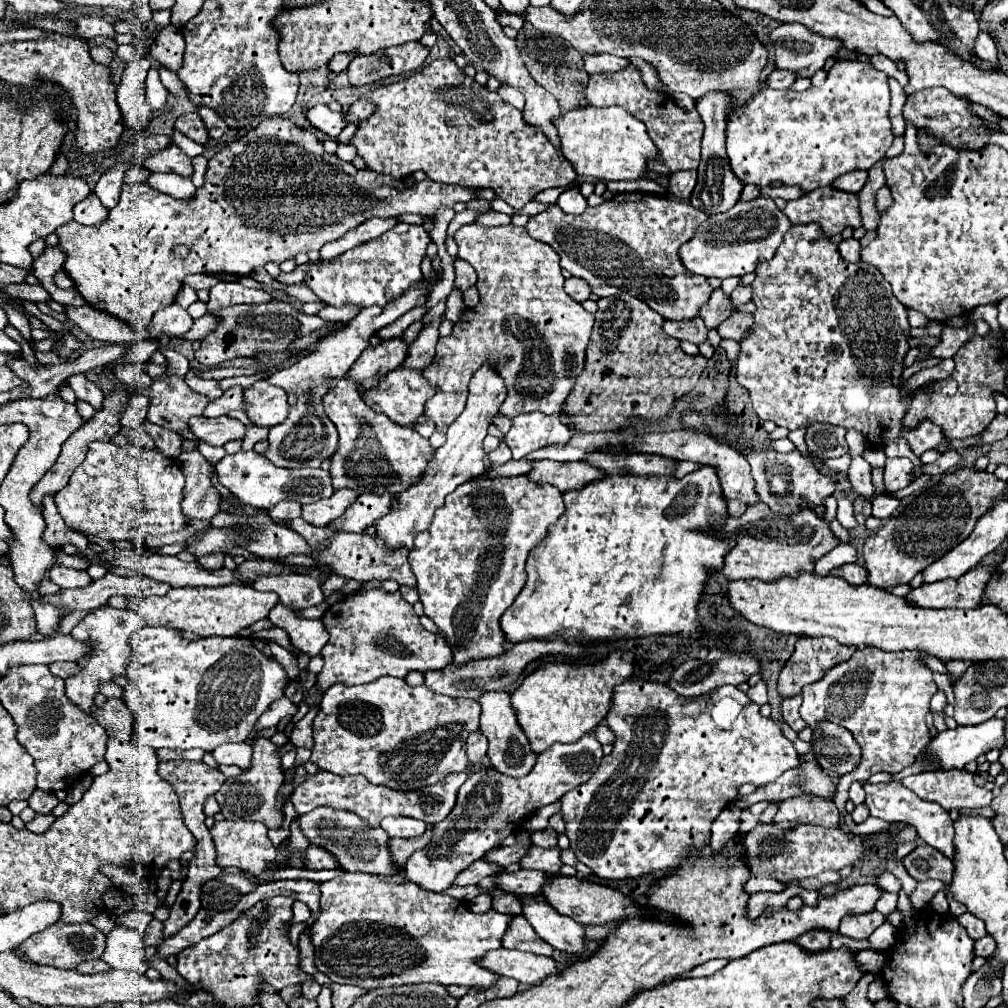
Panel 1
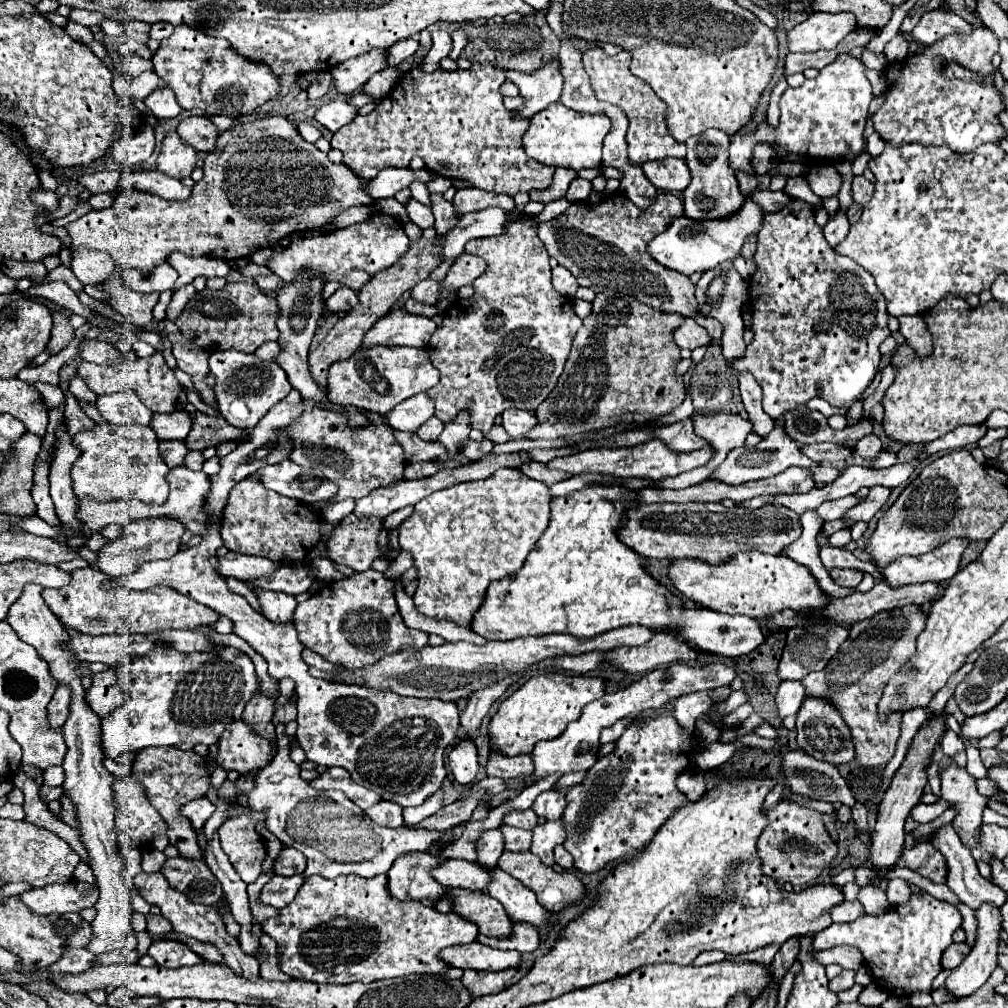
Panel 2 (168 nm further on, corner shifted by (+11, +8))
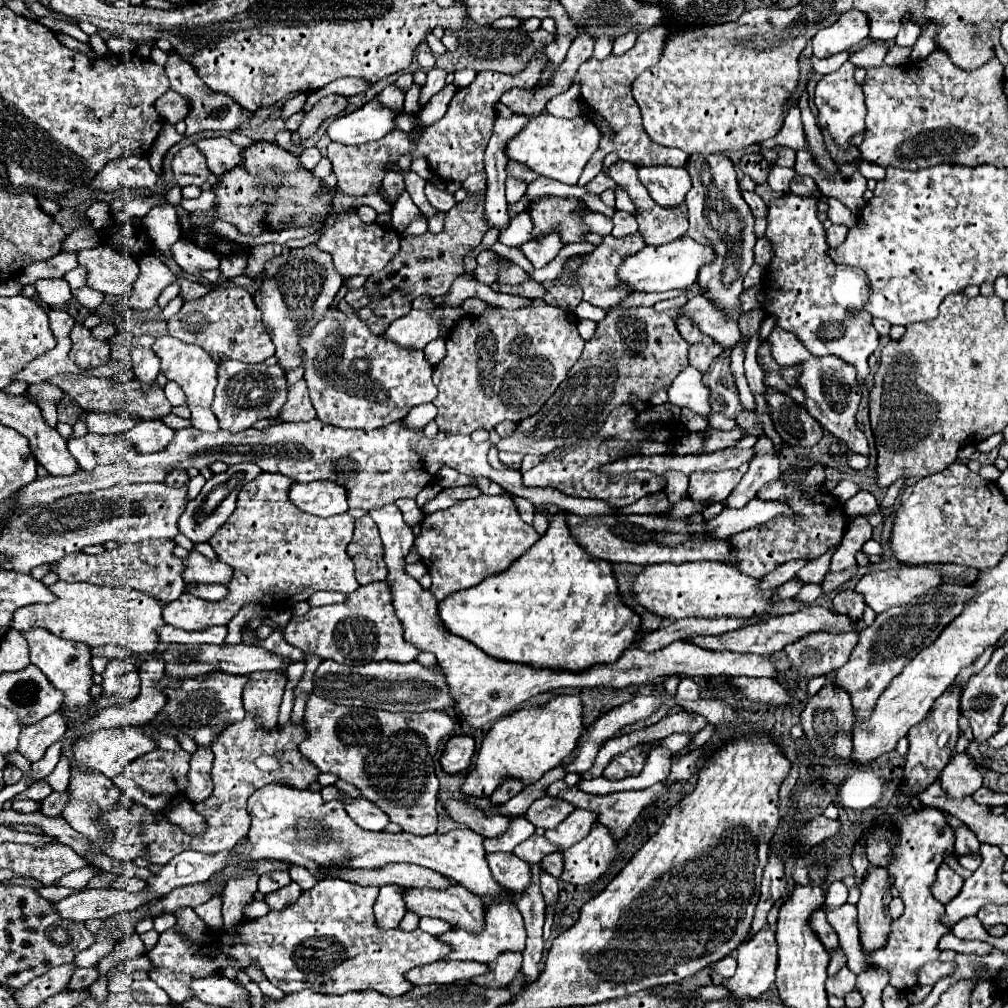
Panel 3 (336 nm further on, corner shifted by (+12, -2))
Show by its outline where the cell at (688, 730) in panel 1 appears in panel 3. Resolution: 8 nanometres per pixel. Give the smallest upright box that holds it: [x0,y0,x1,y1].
[560,824,616,886]

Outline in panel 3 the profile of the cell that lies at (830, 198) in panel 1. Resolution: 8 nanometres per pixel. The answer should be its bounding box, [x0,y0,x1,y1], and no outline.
[742,192,766,218]

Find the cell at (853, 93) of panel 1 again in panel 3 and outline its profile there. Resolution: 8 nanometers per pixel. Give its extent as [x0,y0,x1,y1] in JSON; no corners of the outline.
[816,62,866,148]

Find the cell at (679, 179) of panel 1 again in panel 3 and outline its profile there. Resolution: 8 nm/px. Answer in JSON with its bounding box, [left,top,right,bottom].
[638,166,692,208]

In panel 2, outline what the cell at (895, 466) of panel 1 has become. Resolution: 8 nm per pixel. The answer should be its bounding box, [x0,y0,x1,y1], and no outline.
[855,434,881,462]

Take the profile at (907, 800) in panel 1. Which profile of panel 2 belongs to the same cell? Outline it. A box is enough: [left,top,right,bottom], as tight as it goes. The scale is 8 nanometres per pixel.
[931,824,1005,910]

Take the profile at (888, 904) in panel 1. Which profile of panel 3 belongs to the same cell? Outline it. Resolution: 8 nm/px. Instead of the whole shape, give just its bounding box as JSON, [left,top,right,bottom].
[826,882,848,908]

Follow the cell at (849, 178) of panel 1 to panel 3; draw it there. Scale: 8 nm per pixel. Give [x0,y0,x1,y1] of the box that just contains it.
[790,176,818,196]

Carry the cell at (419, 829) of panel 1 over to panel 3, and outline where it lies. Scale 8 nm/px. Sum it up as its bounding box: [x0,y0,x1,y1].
[344,798,390,830]

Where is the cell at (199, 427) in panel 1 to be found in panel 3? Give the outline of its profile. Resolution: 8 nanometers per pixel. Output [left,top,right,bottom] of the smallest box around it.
[124,420,174,454]

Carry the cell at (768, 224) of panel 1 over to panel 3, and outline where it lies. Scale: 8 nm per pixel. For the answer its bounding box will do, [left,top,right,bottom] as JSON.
[616,236,714,292]

